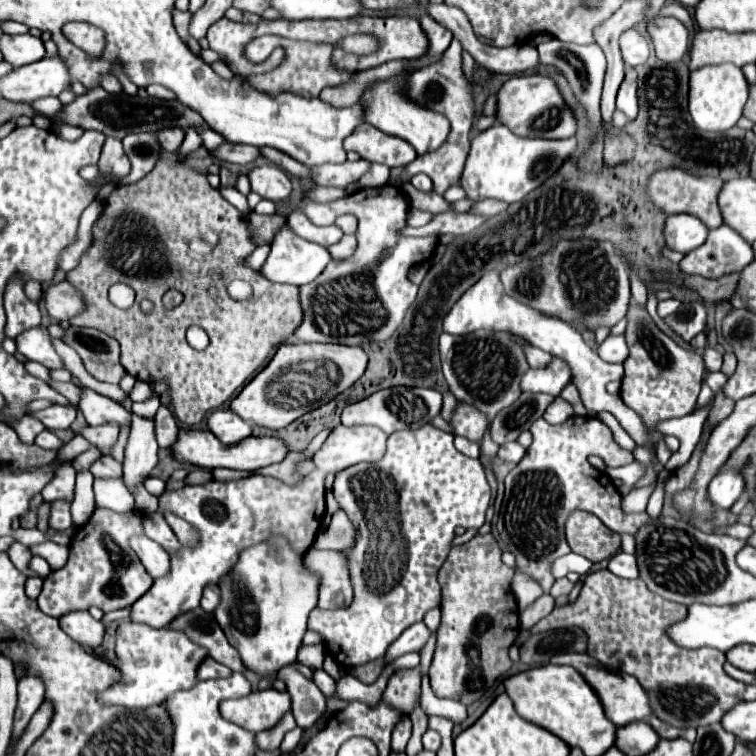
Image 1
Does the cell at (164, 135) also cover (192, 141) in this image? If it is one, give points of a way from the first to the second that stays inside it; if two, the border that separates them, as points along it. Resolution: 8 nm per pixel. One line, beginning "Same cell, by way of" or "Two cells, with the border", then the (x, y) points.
Two cells, with the border (177, 155), (177, 152), (180, 150), (180, 147), (184, 142), (185, 130)

